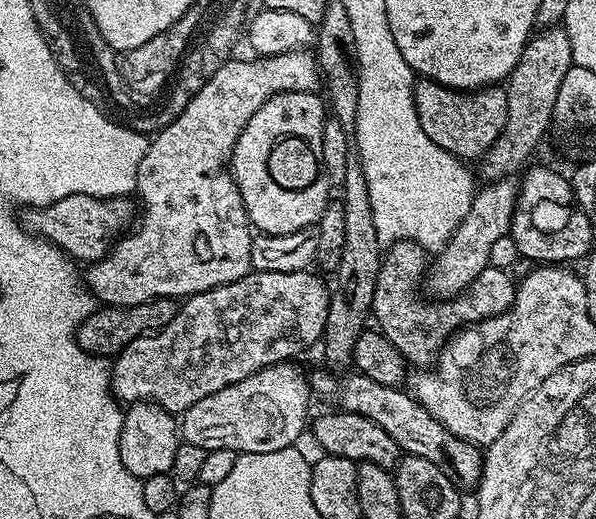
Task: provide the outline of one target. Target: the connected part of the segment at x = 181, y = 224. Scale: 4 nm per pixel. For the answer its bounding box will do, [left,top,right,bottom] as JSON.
[83,49,323,308]

